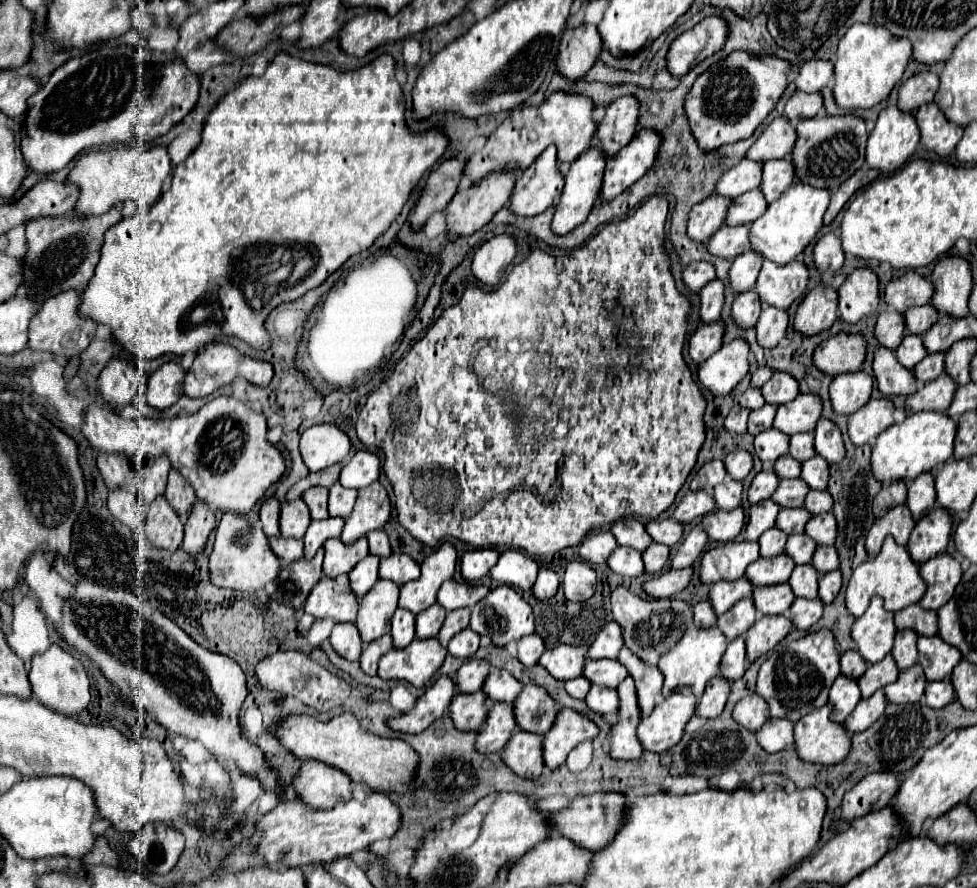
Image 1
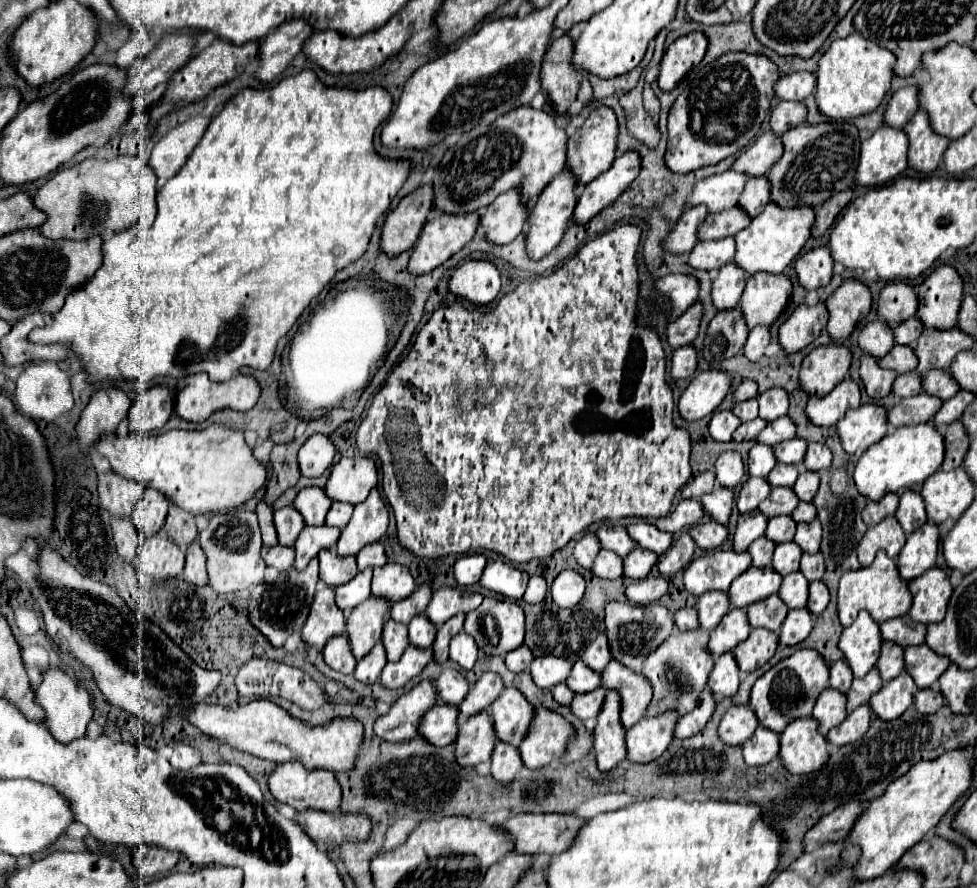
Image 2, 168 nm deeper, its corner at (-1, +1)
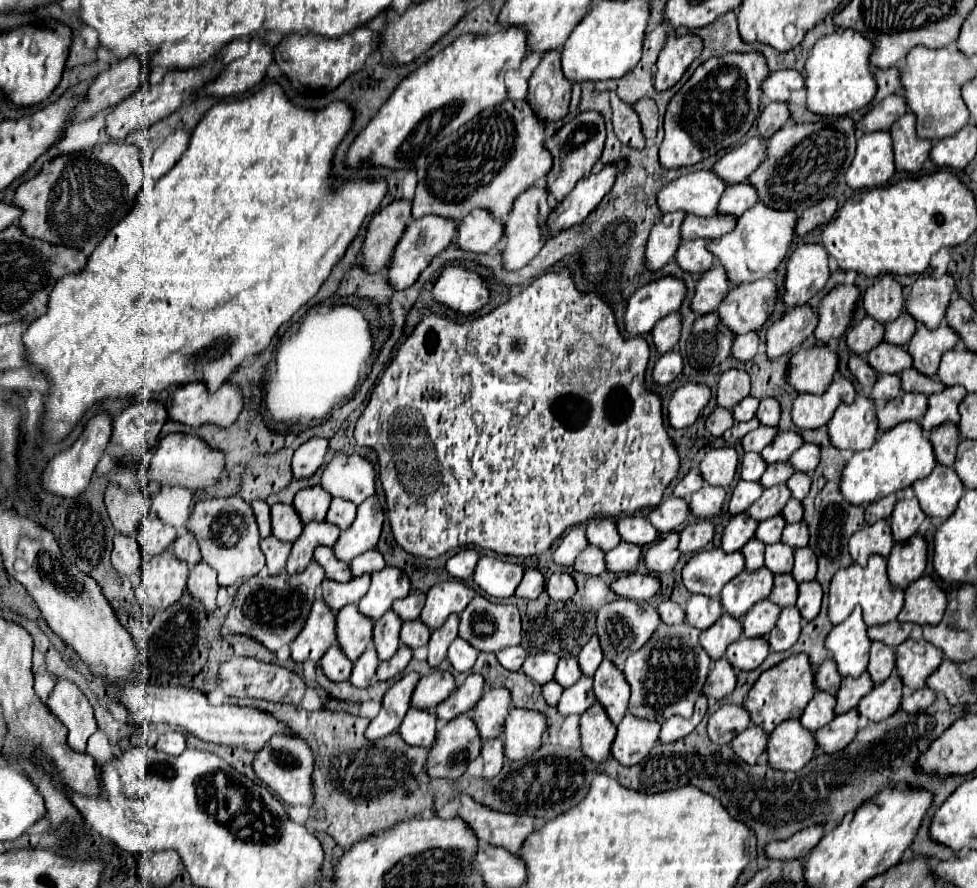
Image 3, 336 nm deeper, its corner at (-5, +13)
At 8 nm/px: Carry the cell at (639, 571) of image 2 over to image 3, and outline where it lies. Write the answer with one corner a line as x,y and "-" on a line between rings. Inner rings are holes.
620,542
614,550
606,552
606,564
610,572
634,572
642,560
642,548
630,542

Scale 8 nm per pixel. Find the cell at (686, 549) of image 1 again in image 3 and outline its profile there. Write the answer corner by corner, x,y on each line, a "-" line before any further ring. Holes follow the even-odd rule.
670,532
666,538
660,538
644,552
644,562
650,572
670,572
680,560
680,532

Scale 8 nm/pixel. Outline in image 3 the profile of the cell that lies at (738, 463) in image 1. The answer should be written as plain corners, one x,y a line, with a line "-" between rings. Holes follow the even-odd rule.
732,446
712,448
700,462
700,472
706,484
728,486
738,470
738,454

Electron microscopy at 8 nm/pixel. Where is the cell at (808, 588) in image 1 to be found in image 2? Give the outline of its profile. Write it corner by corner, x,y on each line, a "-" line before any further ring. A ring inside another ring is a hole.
794,572
790,576
784,576
778,596
788,608
804,608
806,600
808,600
808,582
802,576
802,572

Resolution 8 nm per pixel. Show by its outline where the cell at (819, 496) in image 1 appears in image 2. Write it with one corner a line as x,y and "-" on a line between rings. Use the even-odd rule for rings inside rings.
800,502
798,506
796,506
796,510
792,512
792,518
794,518
794,522
810,522
810,520
814,520
816,518
816,508
814,508
814,504
812,502

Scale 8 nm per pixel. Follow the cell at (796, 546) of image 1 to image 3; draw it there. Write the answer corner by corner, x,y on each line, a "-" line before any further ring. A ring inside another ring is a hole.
776,542
766,546
766,568
770,568
774,574
786,574
794,566
794,548
790,548
784,542

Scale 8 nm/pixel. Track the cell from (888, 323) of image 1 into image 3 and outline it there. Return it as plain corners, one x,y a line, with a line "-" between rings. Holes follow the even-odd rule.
866,316
862,322
850,328
846,340
854,354
868,354
872,348
876,348
884,340
884,324
874,320
872,316

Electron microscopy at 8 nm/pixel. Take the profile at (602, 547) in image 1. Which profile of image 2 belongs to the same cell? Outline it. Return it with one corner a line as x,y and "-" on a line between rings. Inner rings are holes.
584,534
574,546
574,558
582,568
590,568
598,552
600,552
600,546
598,546
596,534

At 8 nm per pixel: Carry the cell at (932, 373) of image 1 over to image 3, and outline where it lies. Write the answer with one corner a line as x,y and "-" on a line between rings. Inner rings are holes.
882,374
882,376
878,378
878,382
874,384
870,398
872,398
872,400
878,400
878,398
892,400
892,398
896,398
898,394
902,394
900,374

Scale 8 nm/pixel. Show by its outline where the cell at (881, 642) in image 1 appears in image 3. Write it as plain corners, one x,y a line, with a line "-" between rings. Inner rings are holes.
854,608
846,622
836,624
826,638
826,648
830,648
832,658
838,664
842,676
860,676
866,670
870,658
872,640
868,638
868,626
862,618
862,608

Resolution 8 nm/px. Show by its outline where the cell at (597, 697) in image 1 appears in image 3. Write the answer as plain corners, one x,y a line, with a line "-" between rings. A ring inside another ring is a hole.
582,676
574,686
564,690
564,694
562,694
560,702
558,702
558,710
564,716
582,714
594,702
596,702
596,696
594,696
594,690
592,690
592,678

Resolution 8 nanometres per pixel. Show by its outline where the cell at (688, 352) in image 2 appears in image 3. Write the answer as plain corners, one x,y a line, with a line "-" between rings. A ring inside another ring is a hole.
678,348
662,354
652,370
652,376
654,376
654,382
658,384
670,384
684,368
684,360
682,360
682,354

